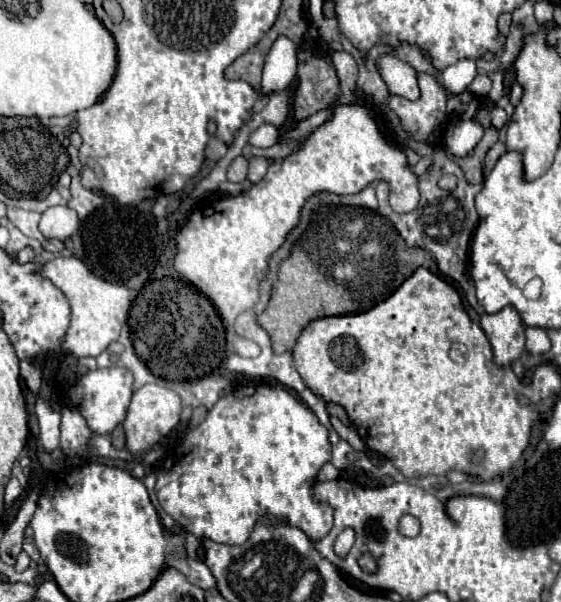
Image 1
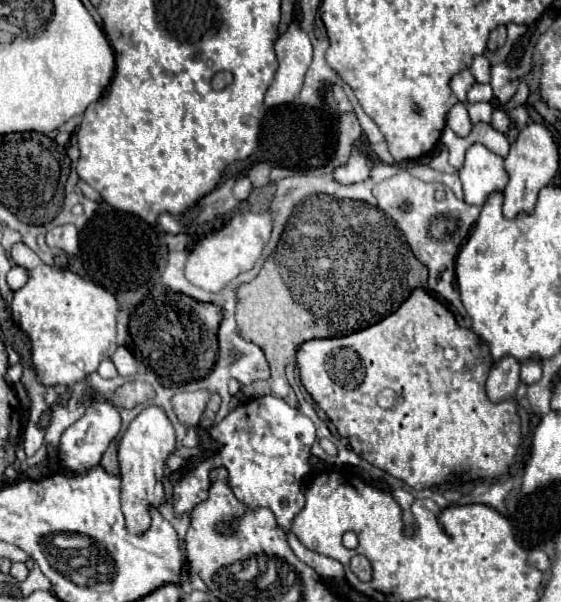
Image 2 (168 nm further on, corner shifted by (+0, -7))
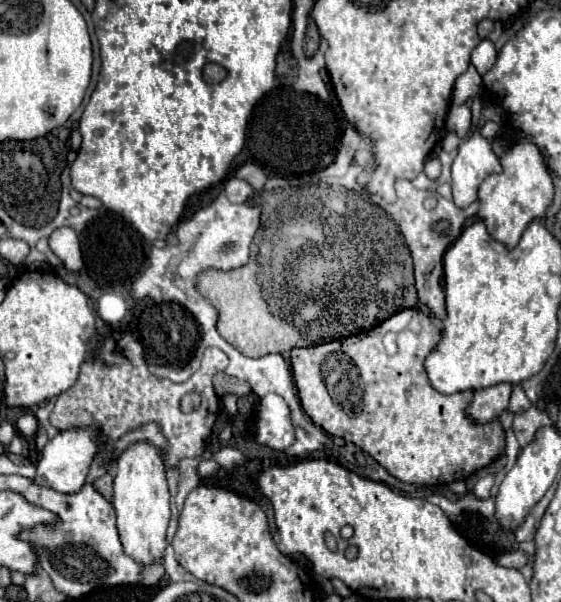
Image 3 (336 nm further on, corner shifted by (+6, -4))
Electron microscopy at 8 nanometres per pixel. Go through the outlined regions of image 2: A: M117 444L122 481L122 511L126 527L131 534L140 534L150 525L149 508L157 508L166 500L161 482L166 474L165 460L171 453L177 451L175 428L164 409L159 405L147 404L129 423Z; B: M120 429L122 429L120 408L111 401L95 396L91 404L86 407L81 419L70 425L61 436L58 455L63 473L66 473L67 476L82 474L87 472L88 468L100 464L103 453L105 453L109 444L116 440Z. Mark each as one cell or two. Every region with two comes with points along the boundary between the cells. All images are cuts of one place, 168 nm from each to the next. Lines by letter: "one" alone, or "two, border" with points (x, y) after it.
A: one
B: one

